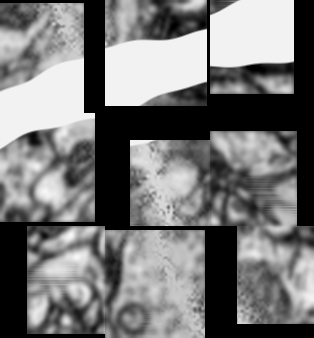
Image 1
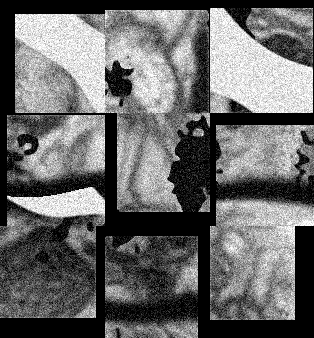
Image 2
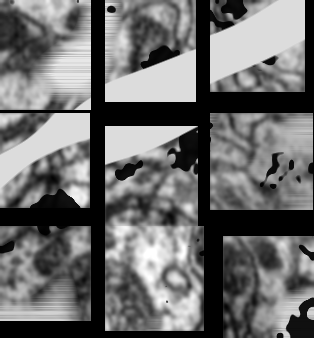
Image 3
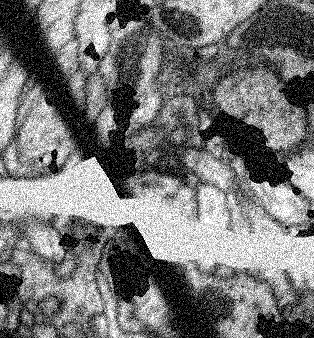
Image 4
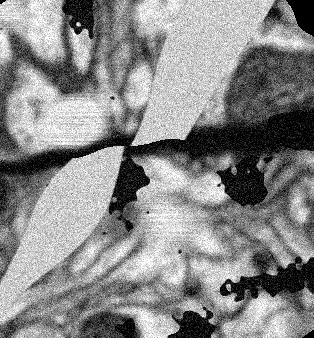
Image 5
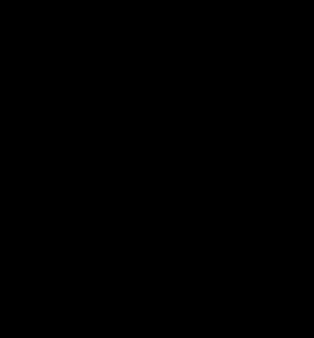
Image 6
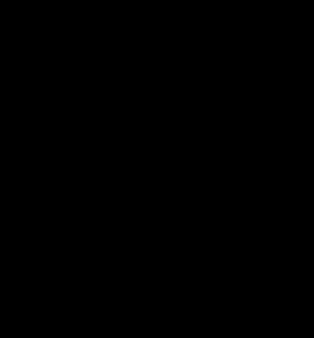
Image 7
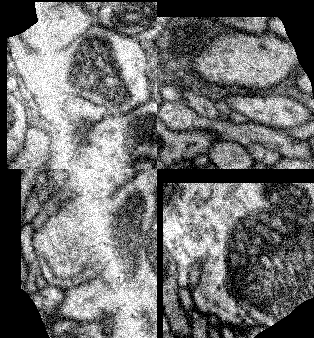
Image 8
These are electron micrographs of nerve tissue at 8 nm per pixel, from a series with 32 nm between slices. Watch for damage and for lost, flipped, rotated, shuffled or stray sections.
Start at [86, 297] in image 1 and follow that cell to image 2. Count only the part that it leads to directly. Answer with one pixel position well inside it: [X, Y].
[234, 246]

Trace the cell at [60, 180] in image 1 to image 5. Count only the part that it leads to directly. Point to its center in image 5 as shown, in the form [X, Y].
[164, 250]

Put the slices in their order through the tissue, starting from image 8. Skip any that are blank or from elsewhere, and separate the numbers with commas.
8, 3, 4, 2, 5, 1

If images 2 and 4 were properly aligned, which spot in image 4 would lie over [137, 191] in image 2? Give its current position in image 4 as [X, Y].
[200, 264]

